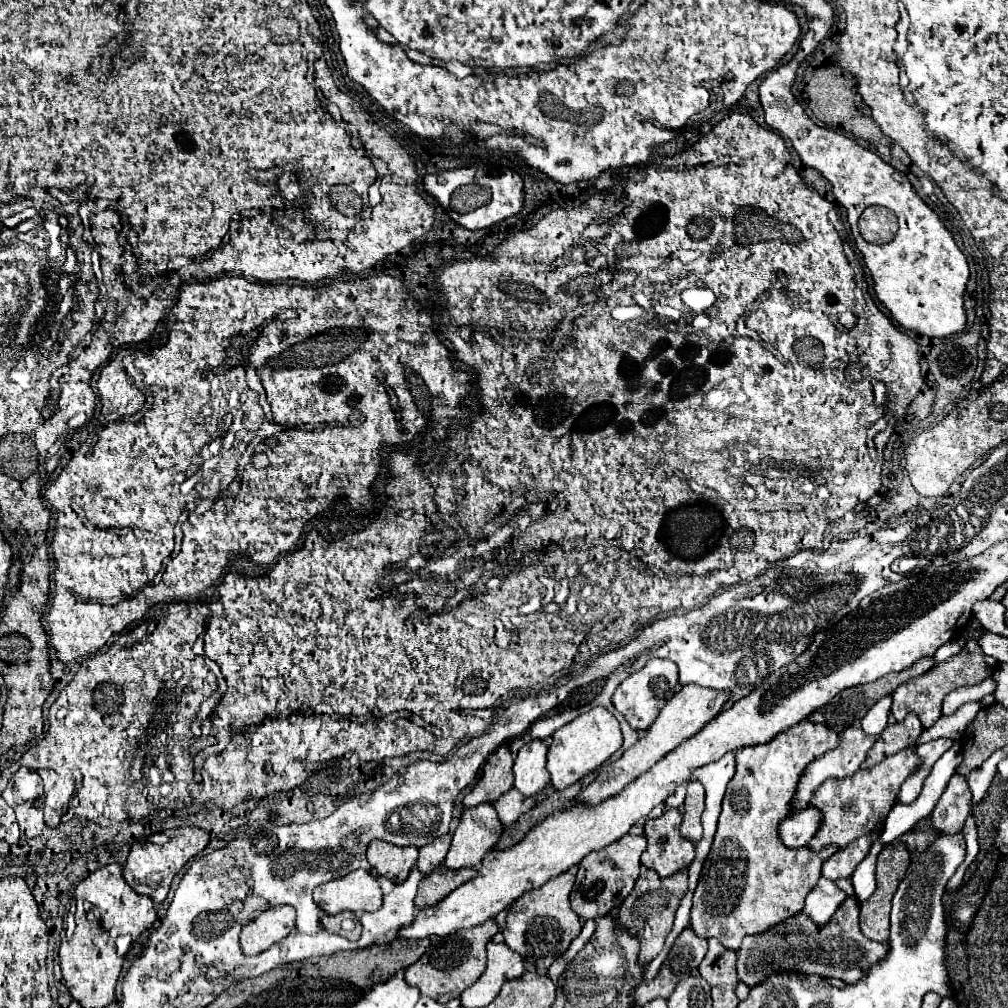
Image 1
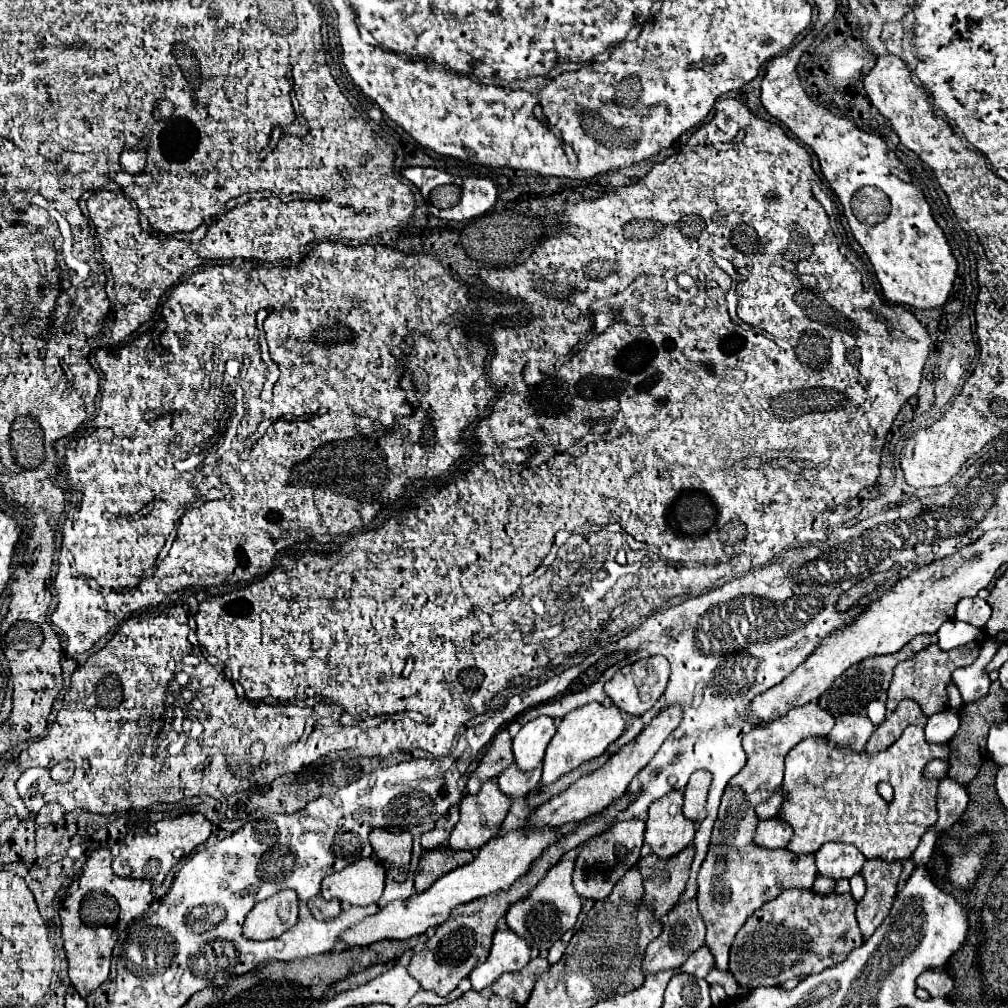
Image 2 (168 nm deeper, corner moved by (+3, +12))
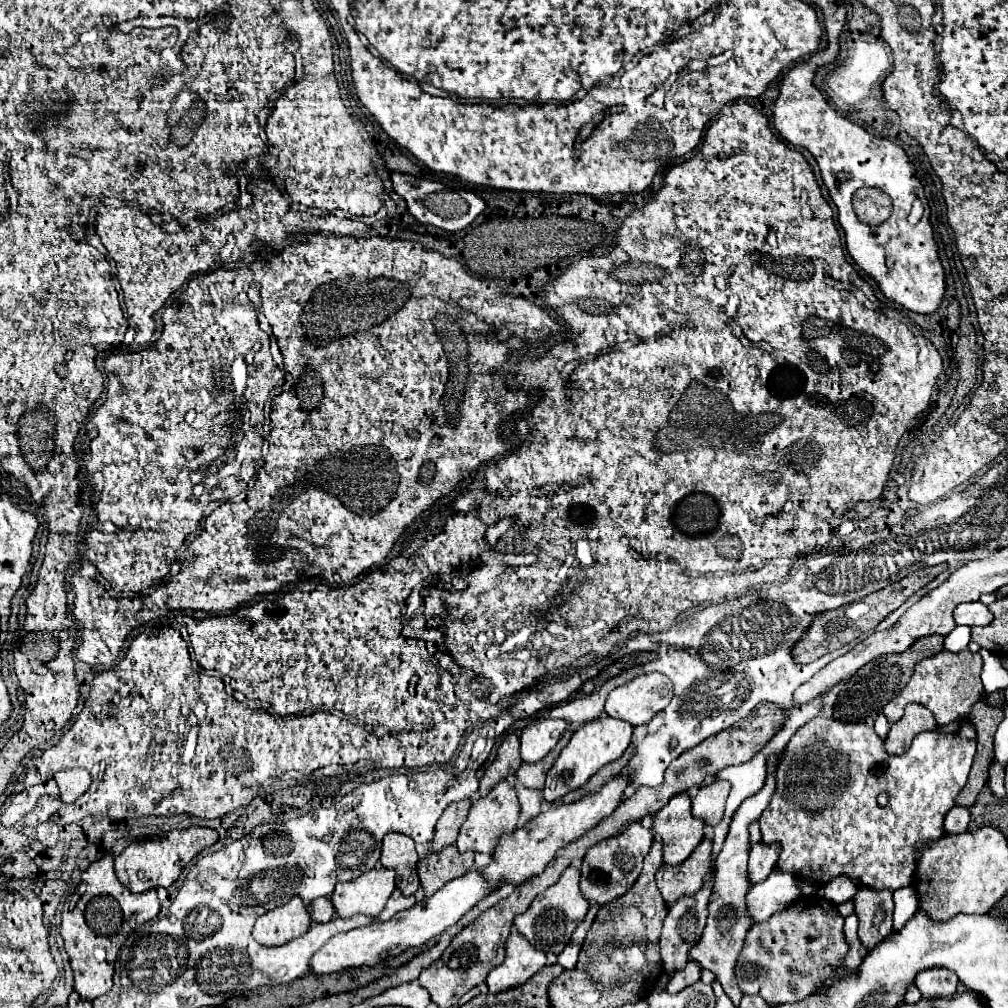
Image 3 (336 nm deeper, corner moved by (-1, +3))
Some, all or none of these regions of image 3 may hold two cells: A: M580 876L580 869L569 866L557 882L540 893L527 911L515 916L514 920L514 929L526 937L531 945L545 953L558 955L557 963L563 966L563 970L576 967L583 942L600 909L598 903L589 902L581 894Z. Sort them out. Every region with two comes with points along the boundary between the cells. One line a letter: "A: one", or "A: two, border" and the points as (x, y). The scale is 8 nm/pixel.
A: two, border (590, 902), (587, 912), (558, 955)

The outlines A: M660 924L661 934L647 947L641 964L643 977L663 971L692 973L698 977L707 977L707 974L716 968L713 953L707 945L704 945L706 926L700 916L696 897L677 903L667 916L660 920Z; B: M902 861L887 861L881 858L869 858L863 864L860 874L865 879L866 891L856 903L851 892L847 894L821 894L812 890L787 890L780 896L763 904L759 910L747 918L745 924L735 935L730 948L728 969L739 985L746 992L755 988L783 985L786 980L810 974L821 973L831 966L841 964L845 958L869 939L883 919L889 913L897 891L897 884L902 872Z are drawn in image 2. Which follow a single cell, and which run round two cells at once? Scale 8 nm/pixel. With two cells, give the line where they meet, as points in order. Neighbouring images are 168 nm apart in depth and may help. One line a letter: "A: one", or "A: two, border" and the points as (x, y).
A: two, border (704, 946), (698, 947), (693, 951), (680, 966), (679, 971)
B: two, border (857, 903), (855, 918), (860, 934), (864, 939)

